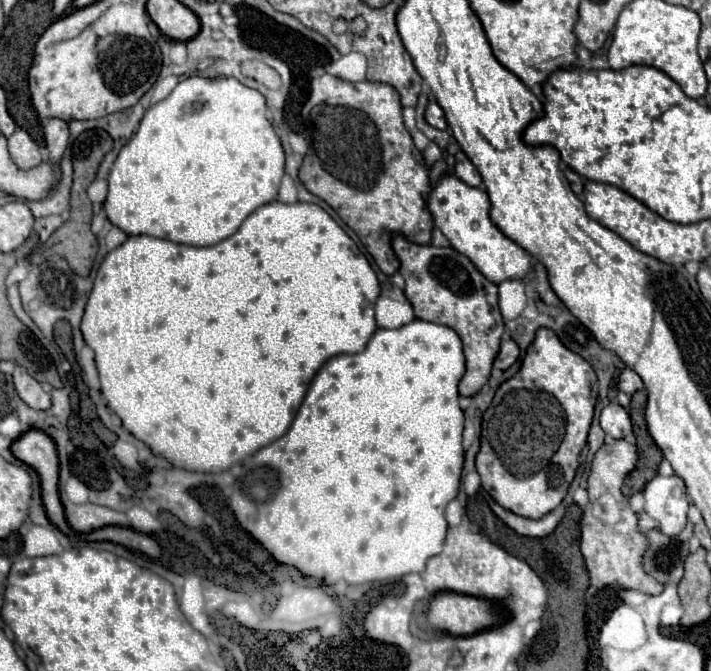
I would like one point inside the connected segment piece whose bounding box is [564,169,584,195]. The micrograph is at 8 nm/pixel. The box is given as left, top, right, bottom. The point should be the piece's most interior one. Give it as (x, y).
(575, 180)

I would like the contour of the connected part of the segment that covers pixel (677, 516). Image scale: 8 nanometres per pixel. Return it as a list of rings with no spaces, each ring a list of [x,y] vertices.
[[[656,473],[652,481],[646,483],[644,491],[644,511],[658,521],[658,529],[664,535],[678,535],[686,525],[688,495],[686,485],[678,475],[662,477]]]

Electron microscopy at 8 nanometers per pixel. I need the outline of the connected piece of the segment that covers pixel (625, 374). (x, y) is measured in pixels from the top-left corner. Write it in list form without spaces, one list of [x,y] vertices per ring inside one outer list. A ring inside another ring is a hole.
[[[622,369],[622,373],[620,373],[620,377],[618,377],[618,389],[620,391],[624,391],[626,395],[632,395],[632,393],[636,393],[636,391],[640,391],[644,387],[644,383],[642,383],[642,379],[640,379],[640,375],[638,373],[634,373],[632,369]]]

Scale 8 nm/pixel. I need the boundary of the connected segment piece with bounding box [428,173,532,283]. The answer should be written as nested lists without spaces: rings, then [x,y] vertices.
[[[446,173],[438,179],[428,195],[428,211],[434,217],[434,225],[446,235],[450,245],[468,255],[492,283],[500,283],[504,279],[524,279],[530,271],[530,255],[512,239],[508,239],[492,221],[490,221],[490,199],[488,193],[480,187],[468,187],[456,175]]]

